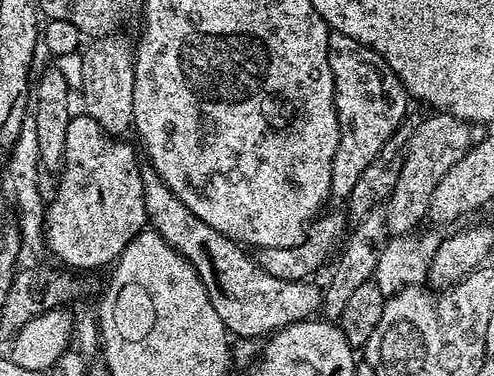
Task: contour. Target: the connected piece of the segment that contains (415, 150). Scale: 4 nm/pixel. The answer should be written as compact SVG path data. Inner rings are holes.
M431 113L422 124L416 126L415 133L407 146L405 165L401 165L401 177L397 177L397 185L391 198L385 205L387 212L387 230L392 236L403 237L418 225L422 219L428 218L431 209L431 198L437 185L453 165L465 157L465 153L473 145L472 128L463 120L450 113Z

